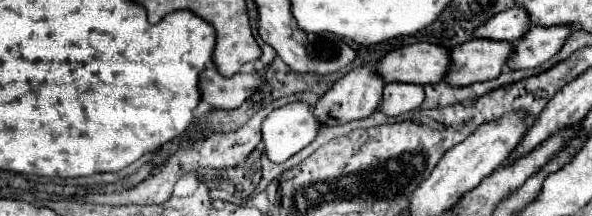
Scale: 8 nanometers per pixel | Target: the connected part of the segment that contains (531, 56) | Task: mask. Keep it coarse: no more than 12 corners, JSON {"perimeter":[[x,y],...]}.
{"perimeter":[[530,26],[508,60],[514,70],[550,60],[572,28]]}

